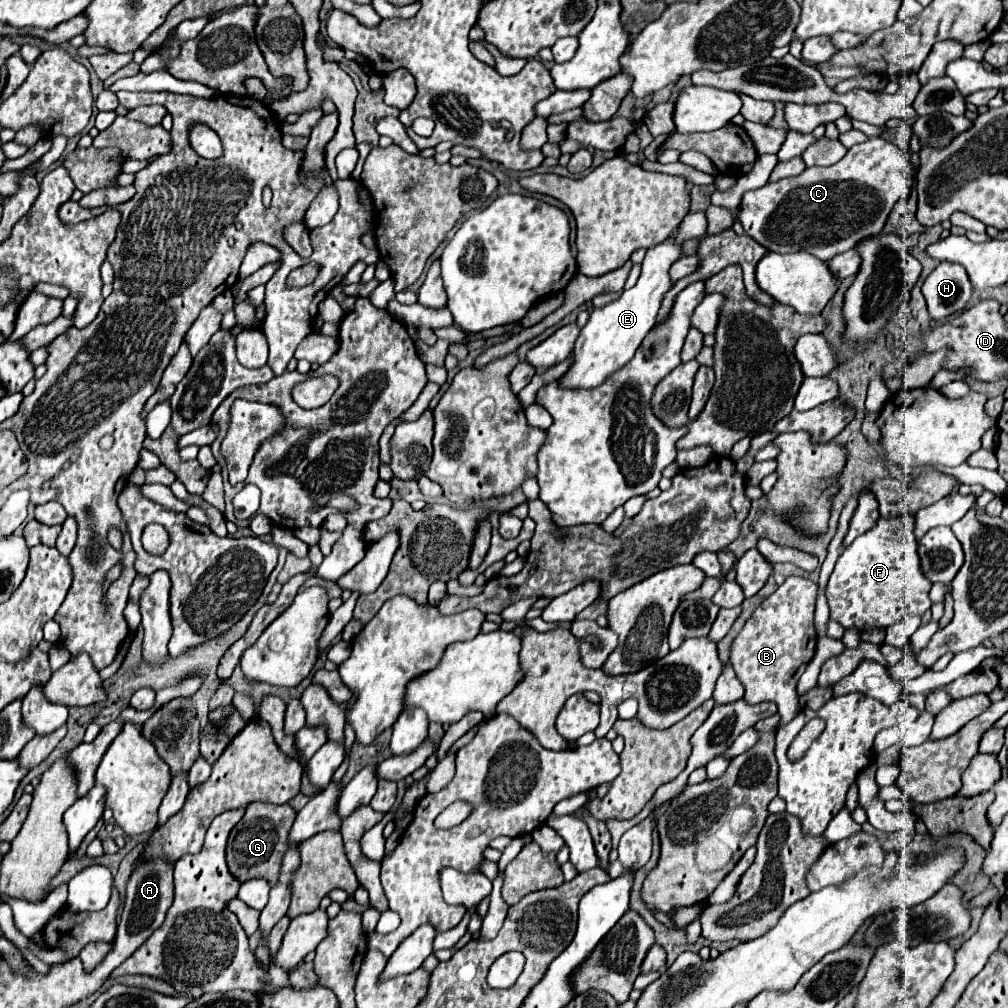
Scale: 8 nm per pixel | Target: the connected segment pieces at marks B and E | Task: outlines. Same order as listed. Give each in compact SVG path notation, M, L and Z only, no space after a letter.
M788 577L770 597L766 597L756 611L752 613L752 617L744 623L742 631L736 635L736 639L730 645L730 663L738 675L738 679L744 683L746 693L744 699L748 703L762 703L762 701L772 701L776 703L782 715L782 723L786 725L790 723L800 707L798 707L798 693L796 693L796 683L800 679L800 675L804 673L806 665L810 663L810 659L814 657L814 649L816 649L816 627L814 627L814 603L816 603L816 583L812 583L810 579L802 579L802 577Z
M676 233L670 235L664 243L648 249L644 263L642 263L642 273L638 283L632 289L622 291L622 295L616 301L606 303L604 307L596 307L590 313L590 319L586 327L580 331L580 337L574 347L574 365L568 369L568 373L560 379L564 387L580 387L580 389L592 389L604 383L608 375L624 367L640 347L642 339L646 333L656 325L656 315L662 305L662 299L666 291L674 287L674 281L670 279L668 271L676 259L680 259L682 245L676 243Z

